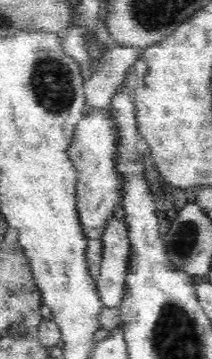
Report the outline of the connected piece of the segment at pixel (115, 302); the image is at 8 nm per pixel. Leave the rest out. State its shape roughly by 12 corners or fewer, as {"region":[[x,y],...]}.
{"region":[[126,223],[103,226],[102,262],[94,280],[106,308],[122,304],[130,256]]}

